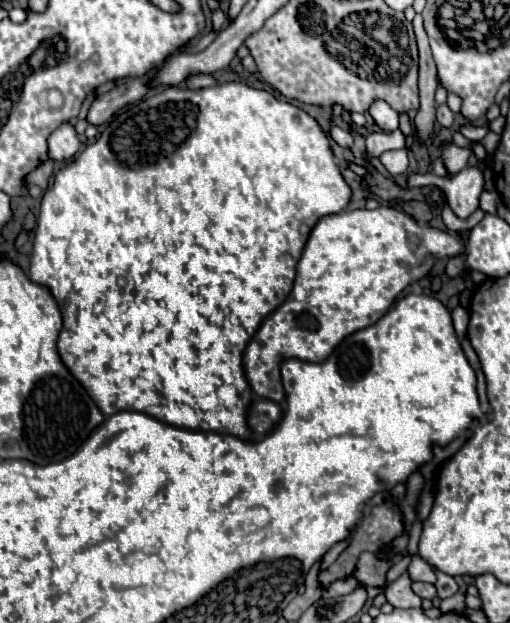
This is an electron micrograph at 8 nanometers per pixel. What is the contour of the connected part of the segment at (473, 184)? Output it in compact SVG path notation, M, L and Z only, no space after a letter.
M465 168L453 178L439 178L435 174L409 174L407 176L407 186L425 186L425 184L435 184L445 190L447 202L453 208L453 212L467 220L477 208L479 208L479 196L485 186L485 178L479 168Z

